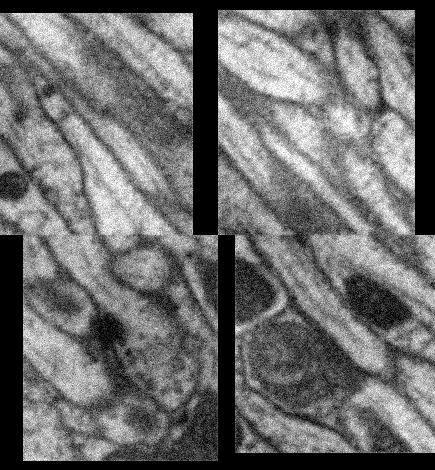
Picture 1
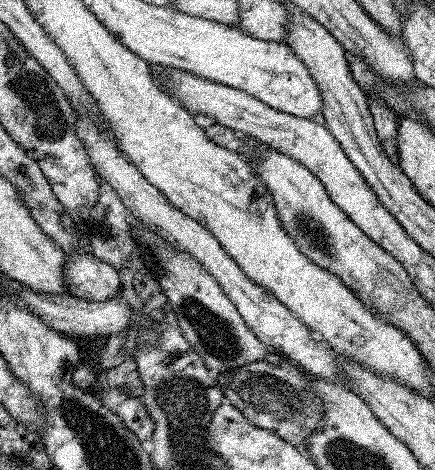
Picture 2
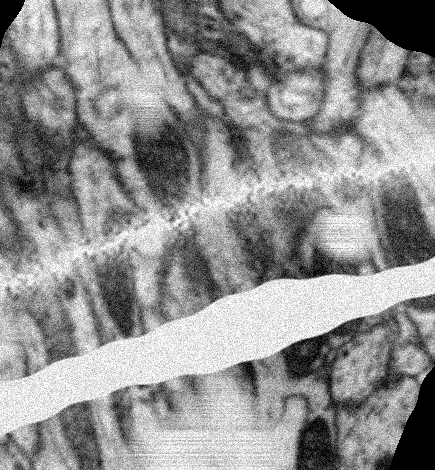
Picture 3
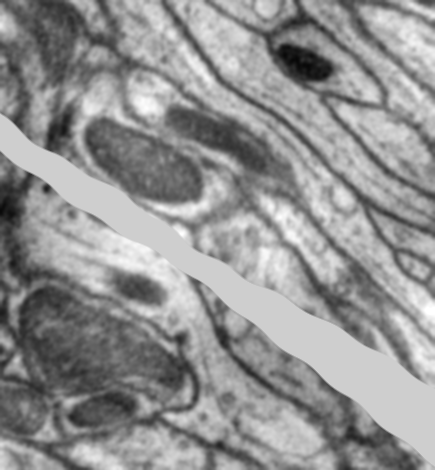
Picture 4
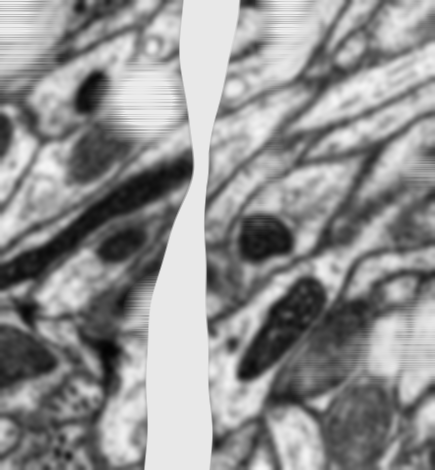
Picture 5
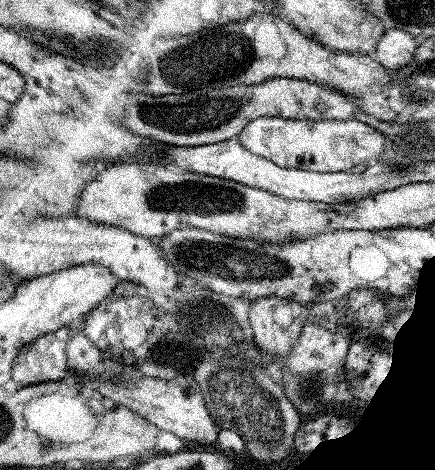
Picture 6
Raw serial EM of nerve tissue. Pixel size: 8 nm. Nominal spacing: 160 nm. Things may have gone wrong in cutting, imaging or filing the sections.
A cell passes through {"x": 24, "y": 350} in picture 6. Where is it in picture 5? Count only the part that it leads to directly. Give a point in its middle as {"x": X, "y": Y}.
{"x": 334, "y": 354}

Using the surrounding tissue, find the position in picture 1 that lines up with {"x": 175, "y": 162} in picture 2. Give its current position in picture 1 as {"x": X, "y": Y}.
{"x": 151, "y": 135}

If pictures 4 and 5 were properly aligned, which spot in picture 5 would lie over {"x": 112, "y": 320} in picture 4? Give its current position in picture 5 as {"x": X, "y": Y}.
{"x": 322, "y": 329}

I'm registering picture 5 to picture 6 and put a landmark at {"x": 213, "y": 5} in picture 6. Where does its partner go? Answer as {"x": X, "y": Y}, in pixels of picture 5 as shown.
{"x": 58, "y": 116}

